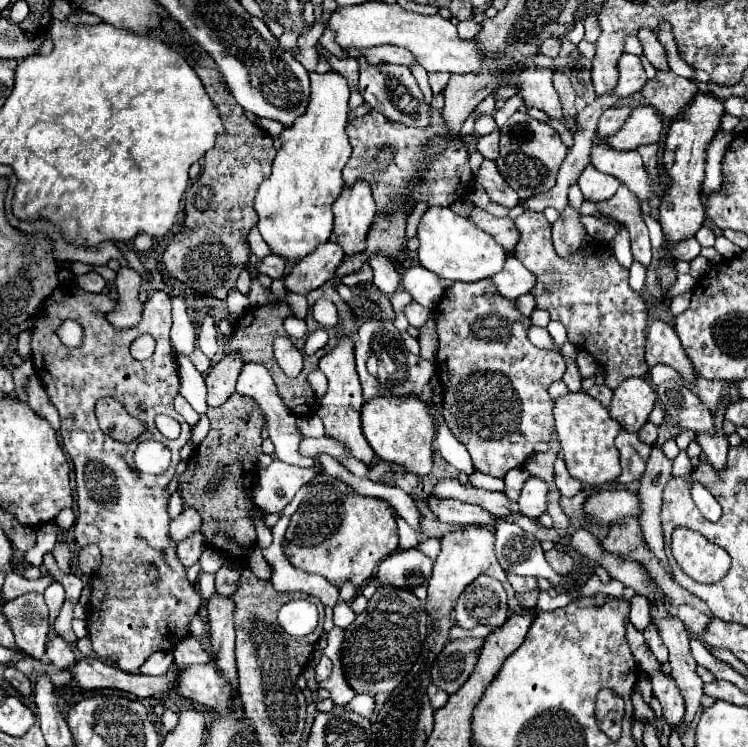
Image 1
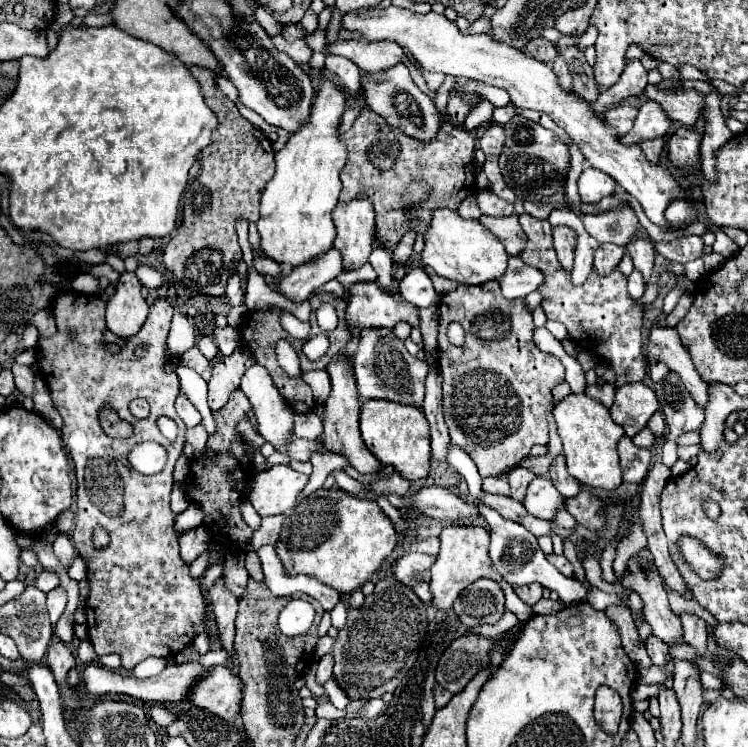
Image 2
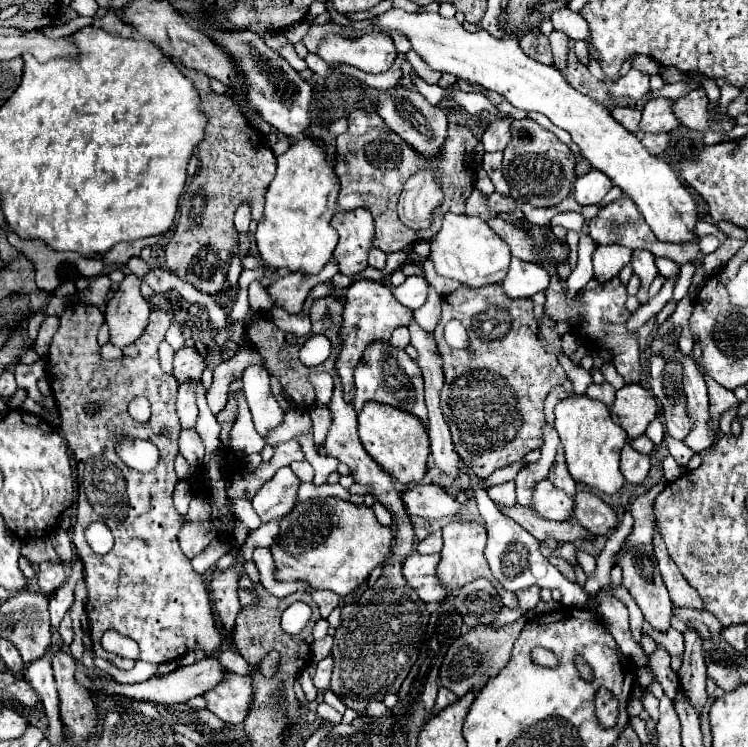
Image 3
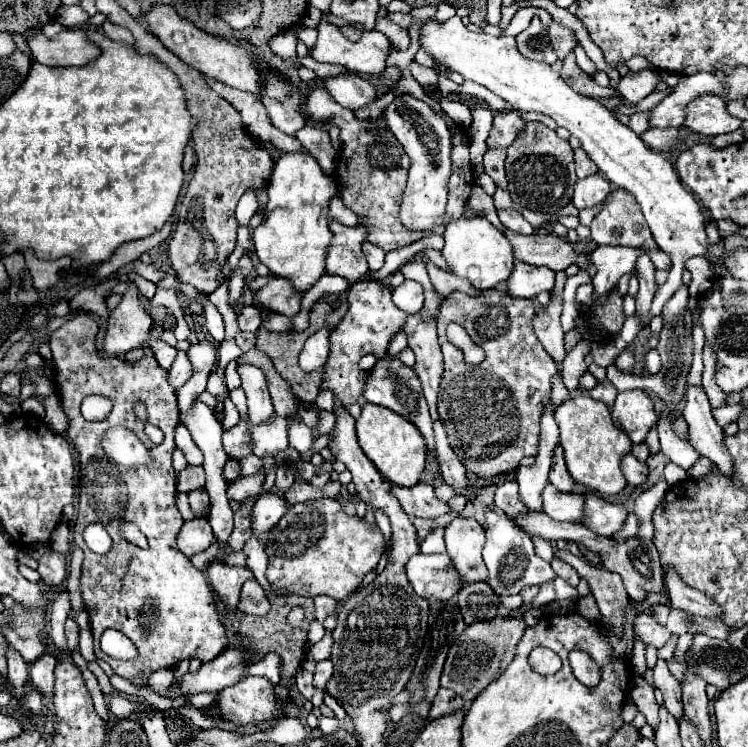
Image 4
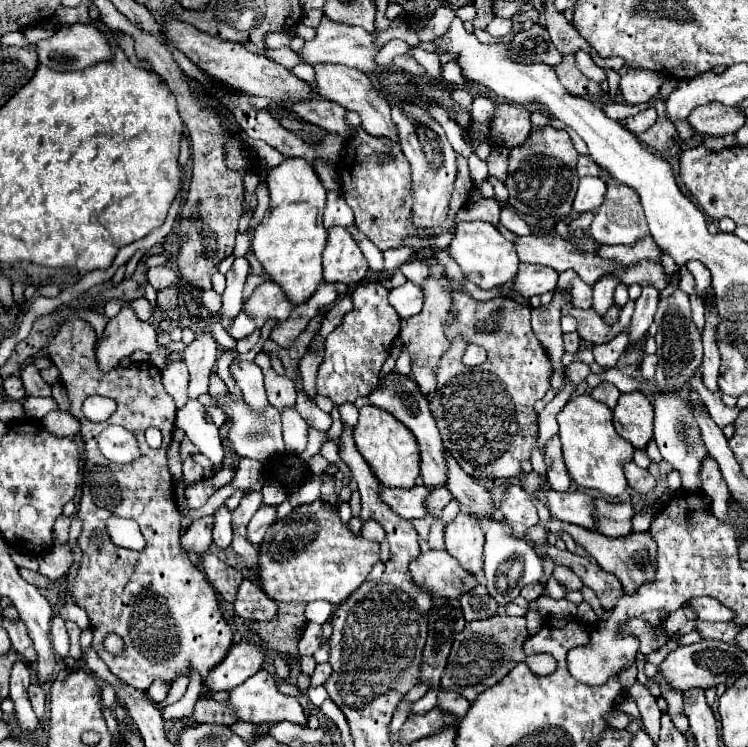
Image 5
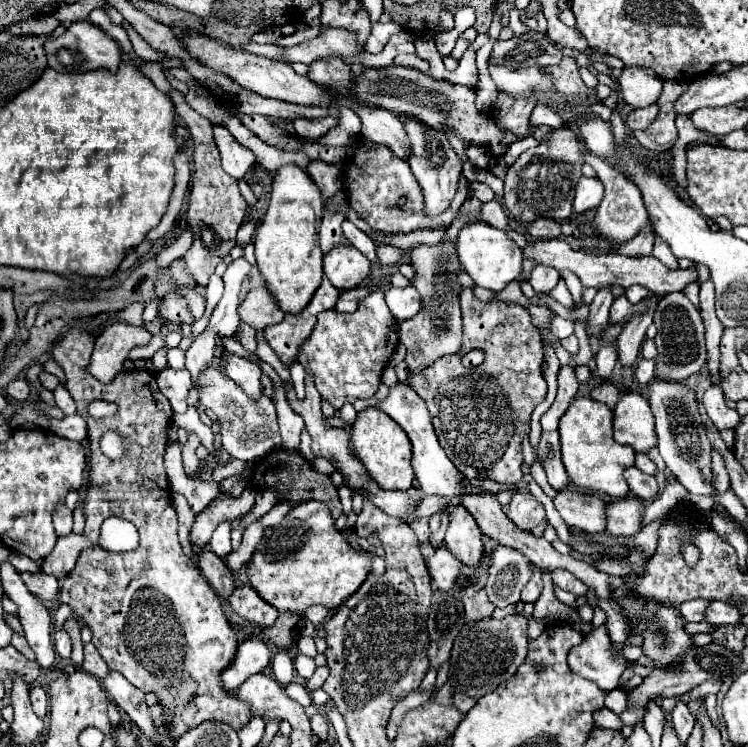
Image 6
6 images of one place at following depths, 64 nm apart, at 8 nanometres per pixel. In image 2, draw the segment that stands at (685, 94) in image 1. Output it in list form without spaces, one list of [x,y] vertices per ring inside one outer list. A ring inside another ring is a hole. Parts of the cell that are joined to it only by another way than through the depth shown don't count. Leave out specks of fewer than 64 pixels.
[[[662,80],[662,84],[658,86],[648,86],[646,88],[646,96],[658,104],[662,104],[662,108],[666,110],[666,114],[684,124],[684,126],[694,126],[696,118],[700,116],[702,108],[704,108],[704,94],[696,92],[696,90],[684,90],[684,92],[670,92],[670,88],[674,88],[678,82],[676,80]]]

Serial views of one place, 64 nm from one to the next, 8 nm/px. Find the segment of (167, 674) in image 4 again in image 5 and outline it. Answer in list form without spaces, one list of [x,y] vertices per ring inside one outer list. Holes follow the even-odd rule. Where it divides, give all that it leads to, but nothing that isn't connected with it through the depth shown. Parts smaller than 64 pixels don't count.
[[[155,680],[146,691],[146,694],[148,694],[148,696],[150,696],[155,702],[160,703],[167,697],[168,687],[165,682],[162,682],[162,680]]]

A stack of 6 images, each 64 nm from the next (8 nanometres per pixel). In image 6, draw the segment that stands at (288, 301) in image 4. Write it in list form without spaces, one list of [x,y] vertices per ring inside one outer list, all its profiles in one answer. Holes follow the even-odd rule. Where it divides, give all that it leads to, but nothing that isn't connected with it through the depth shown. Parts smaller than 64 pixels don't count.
[[[266,286],[260,288],[252,288],[246,298],[242,300],[240,308],[238,308],[238,316],[244,324],[252,326],[254,330],[264,330],[266,326],[278,324],[284,314],[282,310],[278,310],[274,298],[270,296],[270,292],[266,290]]]

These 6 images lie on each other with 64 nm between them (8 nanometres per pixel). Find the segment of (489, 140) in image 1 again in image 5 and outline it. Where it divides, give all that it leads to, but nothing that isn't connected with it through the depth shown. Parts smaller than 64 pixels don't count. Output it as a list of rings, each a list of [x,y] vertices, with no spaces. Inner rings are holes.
[[[498,104],[492,118],[490,142],[494,146],[518,146],[530,132],[530,110],[514,104]]]

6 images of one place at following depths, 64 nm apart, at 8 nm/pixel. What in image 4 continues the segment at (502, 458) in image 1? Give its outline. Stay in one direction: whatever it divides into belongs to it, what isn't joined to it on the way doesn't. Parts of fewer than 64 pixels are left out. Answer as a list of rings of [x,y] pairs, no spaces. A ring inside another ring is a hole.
[[[486,290],[482,296],[468,296],[464,292],[452,292],[440,308],[438,316],[438,334],[444,350],[444,374],[438,392],[438,416],[448,434],[450,448],[456,452],[464,468],[478,478],[494,478],[496,474],[506,474],[520,466],[524,456],[536,456],[538,452],[538,434],[540,434],[540,414],[542,398],[550,394],[550,378],[556,374],[554,360],[546,354],[538,342],[534,328],[534,304],[532,300],[512,298],[506,292]],[[456,322],[466,328],[468,336],[484,348],[486,360],[480,366],[470,366],[462,358],[462,350],[452,346],[446,338],[446,326]]]

